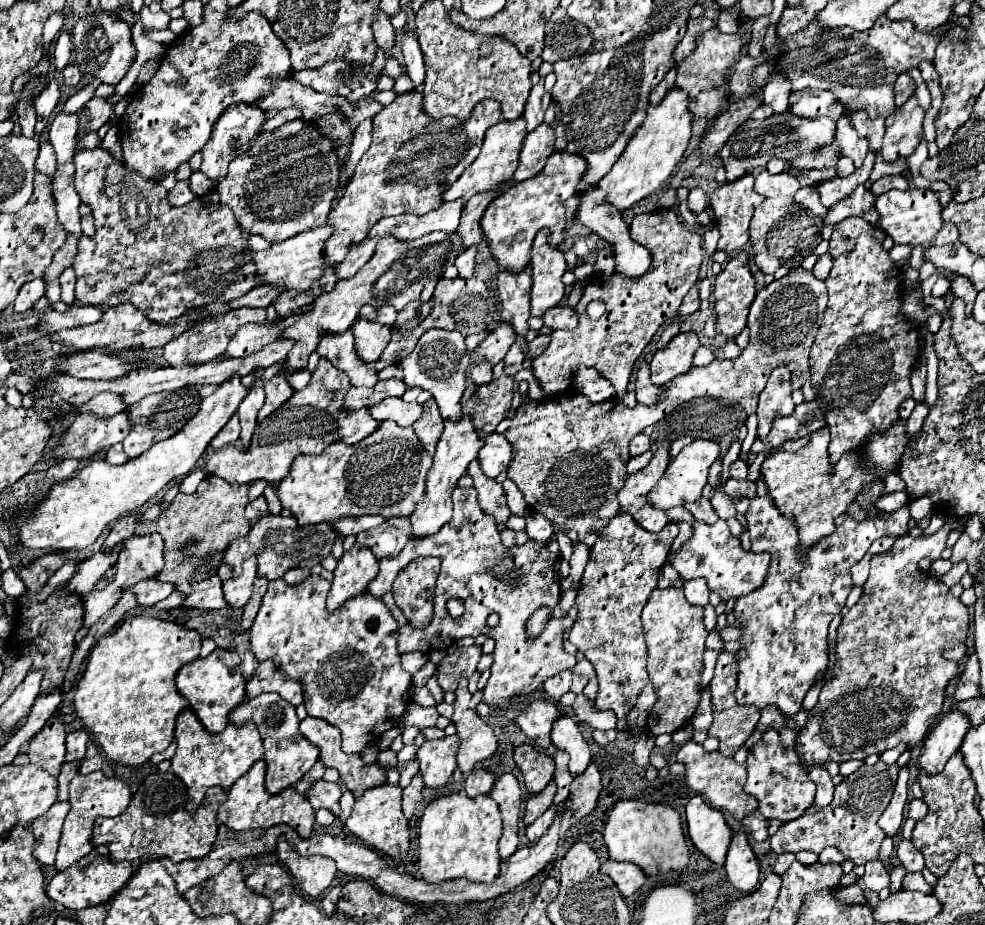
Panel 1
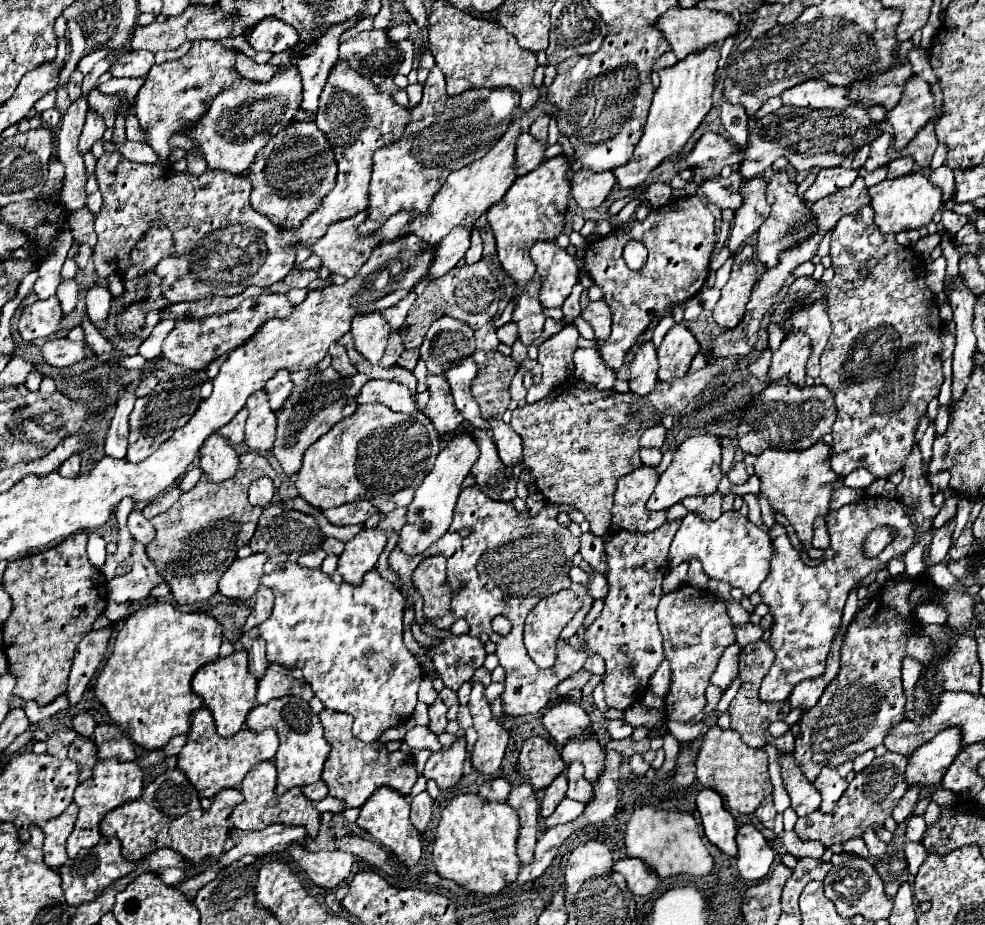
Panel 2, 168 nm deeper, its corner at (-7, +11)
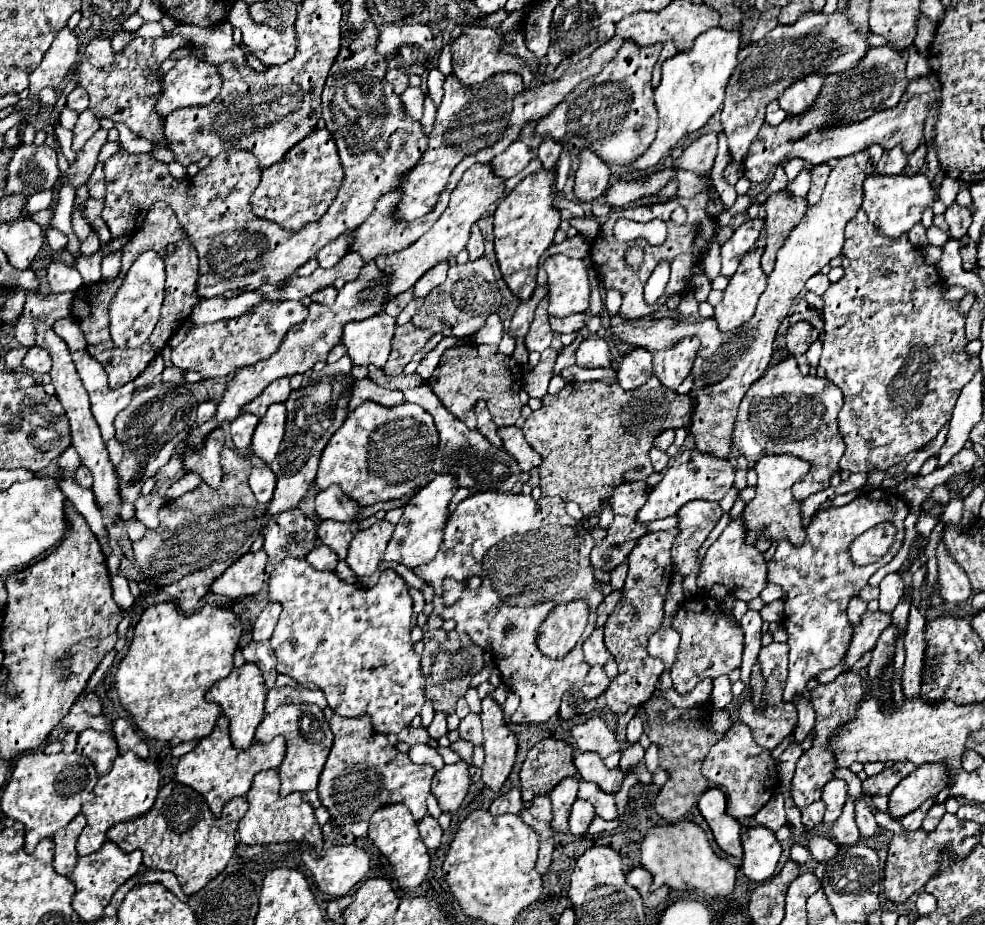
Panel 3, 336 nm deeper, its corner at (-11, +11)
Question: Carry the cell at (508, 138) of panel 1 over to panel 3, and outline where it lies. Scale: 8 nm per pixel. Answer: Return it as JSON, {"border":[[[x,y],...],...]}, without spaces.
{"border":[[[477,164],[475,168],[469,168],[463,178],[459,180],[457,188],[451,192],[451,200],[447,210],[443,212],[443,216],[435,222],[435,226],[431,228],[431,232],[427,232],[427,236],[423,236],[423,240],[417,240],[415,244],[411,244],[411,248],[405,248],[403,252],[395,252],[391,256],[377,256],[375,264],[381,272],[391,276],[391,284],[387,290],[389,300],[395,298],[397,294],[413,288],[413,284],[435,264],[445,262],[455,258],[467,244],[469,240],[469,230],[471,226],[481,218],[483,212],[487,212],[487,208],[497,202],[503,194],[505,194],[505,180],[495,176],[491,172],[491,168],[487,164]]]}

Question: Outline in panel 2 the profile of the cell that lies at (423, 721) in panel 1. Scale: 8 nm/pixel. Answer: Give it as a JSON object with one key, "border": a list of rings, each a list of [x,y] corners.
{"border":[[[437,698],[437,700],[429,706],[429,720],[431,720],[431,724],[429,724],[429,730],[431,730],[431,732],[439,734],[439,732],[445,730],[445,726],[447,726],[447,706],[443,704],[443,700]]]}

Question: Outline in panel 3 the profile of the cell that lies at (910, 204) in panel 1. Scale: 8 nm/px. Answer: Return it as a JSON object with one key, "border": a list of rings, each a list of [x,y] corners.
{"border":[[[877,172],[869,174],[863,180],[863,204],[861,208],[865,210],[867,218],[871,220],[873,226],[879,228],[883,236],[897,238],[913,228],[921,220],[921,214],[925,208],[929,208],[935,200],[935,190],[931,188],[931,182],[927,180],[925,174],[915,174],[915,176],[881,176]]]}

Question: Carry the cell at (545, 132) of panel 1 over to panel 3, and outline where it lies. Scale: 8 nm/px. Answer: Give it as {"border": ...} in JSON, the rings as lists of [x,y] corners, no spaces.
{"border":[[[519,140],[515,144],[511,144],[505,152],[497,154],[489,166],[495,172],[495,176],[499,178],[511,178],[515,174],[519,174],[533,158],[533,152]]]}

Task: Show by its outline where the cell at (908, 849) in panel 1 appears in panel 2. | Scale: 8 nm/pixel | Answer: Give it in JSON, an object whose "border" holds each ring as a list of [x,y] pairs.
{"border":[[[911,816],[907,820],[907,828],[905,828],[905,836],[911,840],[911,842],[921,842],[923,838],[923,832],[925,832],[925,820],[919,818],[919,816]]]}

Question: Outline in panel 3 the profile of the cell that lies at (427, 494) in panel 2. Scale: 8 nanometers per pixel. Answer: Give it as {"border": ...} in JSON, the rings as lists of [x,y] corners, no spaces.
{"border":[[[439,474],[431,484],[421,488],[403,508],[403,516],[399,524],[395,526],[395,532],[391,536],[391,542],[387,544],[387,550],[383,554],[385,562],[403,564],[407,568],[417,568],[421,564],[427,564],[435,558],[439,544],[443,540],[443,528],[447,522],[447,504],[453,498],[457,490],[455,476],[451,474]]]}

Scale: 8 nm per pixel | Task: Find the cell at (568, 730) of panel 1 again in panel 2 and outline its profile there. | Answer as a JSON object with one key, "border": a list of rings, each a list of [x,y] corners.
{"border":[[[595,734],[579,740],[579,738],[571,738],[563,744],[561,748],[561,758],[569,764],[573,760],[579,760],[585,768],[585,776],[589,782],[595,782],[597,776],[603,770],[605,764],[605,752],[599,744],[599,740],[595,738]]]}

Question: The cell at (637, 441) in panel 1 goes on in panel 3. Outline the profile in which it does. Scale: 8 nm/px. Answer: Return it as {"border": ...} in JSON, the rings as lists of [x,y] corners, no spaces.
{"border":[[[665,430],[665,432],[661,432],[657,438],[655,438],[655,442],[653,442],[653,446],[657,448],[657,450],[667,450],[671,444],[673,444],[673,438],[675,438],[675,430]]]}

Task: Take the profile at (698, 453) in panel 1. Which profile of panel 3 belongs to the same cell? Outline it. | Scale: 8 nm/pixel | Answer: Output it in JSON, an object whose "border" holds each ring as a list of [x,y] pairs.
{"border":[[[685,450],[671,462],[663,480],[657,486],[653,486],[653,490],[649,492],[645,506],[637,512],[637,522],[647,524],[657,518],[673,516],[679,512],[679,508],[683,504],[687,504],[691,500],[717,502],[733,486],[733,476],[735,476],[735,470],[729,460],[715,460],[715,456],[703,456],[703,452],[699,452],[699,450]]]}

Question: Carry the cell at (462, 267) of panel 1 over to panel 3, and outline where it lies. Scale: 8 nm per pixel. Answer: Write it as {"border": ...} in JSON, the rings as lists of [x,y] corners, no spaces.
{"border":[[[479,226],[471,228],[471,238],[467,242],[467,252],[469,252],[469,260],[477,260],[483,256],[483,236],[479,232]]]}

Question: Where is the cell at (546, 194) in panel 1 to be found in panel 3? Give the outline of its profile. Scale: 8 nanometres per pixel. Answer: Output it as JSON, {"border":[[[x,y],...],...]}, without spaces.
{"border":[[[539,170],[523,178],[511,192],[505,196],[495,212],[495,254],[501,268],[503,280],[509,290],[521,300],[527,302],[537,286],[537,268],[543,252],[553,244],[553,236],[559,228],[559,210],[553,208],[553,182],[555,172]]]}

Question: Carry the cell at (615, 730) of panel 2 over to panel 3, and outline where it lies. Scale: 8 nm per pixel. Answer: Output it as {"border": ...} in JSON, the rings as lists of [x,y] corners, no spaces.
{"border":[[[635,716],[635,718],[629,722],[629,726],[627,726],[627,740],[633,744],[633,742],[639,740],[641,734],[643,734],[643,722],[641,722],[639,716]]]}

